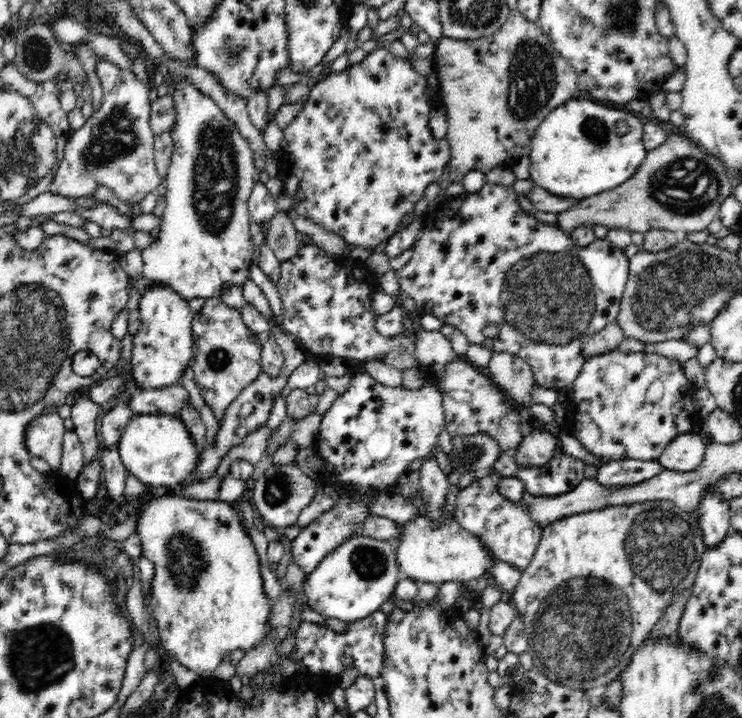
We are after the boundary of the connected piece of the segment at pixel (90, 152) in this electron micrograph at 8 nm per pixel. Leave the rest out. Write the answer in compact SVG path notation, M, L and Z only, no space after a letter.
M104 47L97 51L100 58L96 65L96 73L102 86L102 104L84 125L73 132L64 147L64 157L54 174L50 192L64 198L91 198L100 188L106 186L114 192L114 196L127 204L140 204L148 192L155 192L161 181L154 163L154 134L150 130L150 89L149 85L139 81L132 70L116 66L111 58L111 50Z

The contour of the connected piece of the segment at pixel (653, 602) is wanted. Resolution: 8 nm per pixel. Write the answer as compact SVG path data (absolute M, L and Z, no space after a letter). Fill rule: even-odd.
M646 500L642 504L638 502L638 504L628 506L618 504L618 506L598 508L598 510L562 517L544 526L540 542L538 542L530 564L521 571L521 577L513 593L506 597L517 608L517 612L523 619L528 654L533 657L532 669L564 686L582 689L583 691L592 690L595 686L598 688L606 686L607 683L620 675L640 644L649 638L653 626L662 619L668 604L674 602L684 590L690 590L693 587L704 550L702 531L697 531L696 527L696 515L693 512L682 510L668 500Z

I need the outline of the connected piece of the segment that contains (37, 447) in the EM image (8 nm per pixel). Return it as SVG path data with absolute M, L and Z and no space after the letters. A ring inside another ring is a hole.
M46 413L30 420L24 436L30 456L43 458L53 471L61 468L63 436L67 431L63 422L58 414Z

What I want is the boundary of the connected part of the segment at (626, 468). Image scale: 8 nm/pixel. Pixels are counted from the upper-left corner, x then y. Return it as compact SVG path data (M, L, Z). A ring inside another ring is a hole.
M603 460L598 468L596 480L599 484L608 487L624 487L640 482L646 482L660 474L664 467L657 460Z

